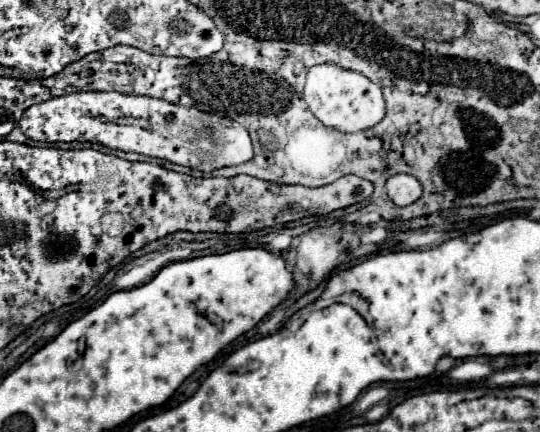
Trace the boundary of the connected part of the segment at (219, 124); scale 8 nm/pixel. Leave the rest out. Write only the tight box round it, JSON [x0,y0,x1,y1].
[18,92,252,170]

